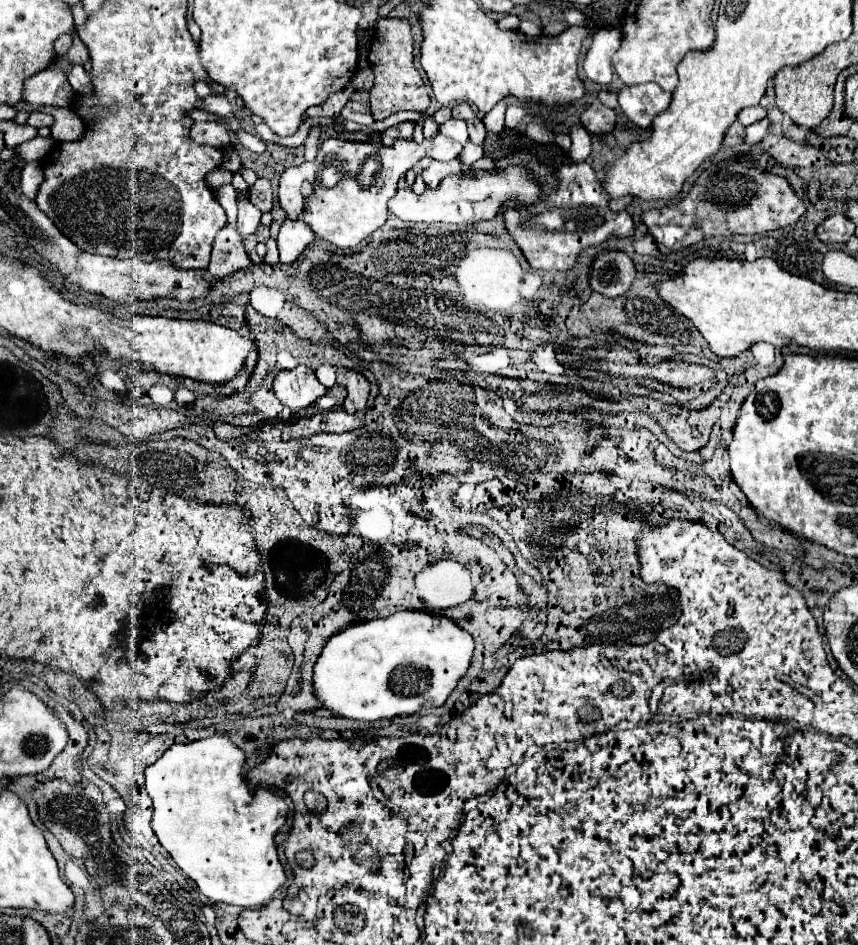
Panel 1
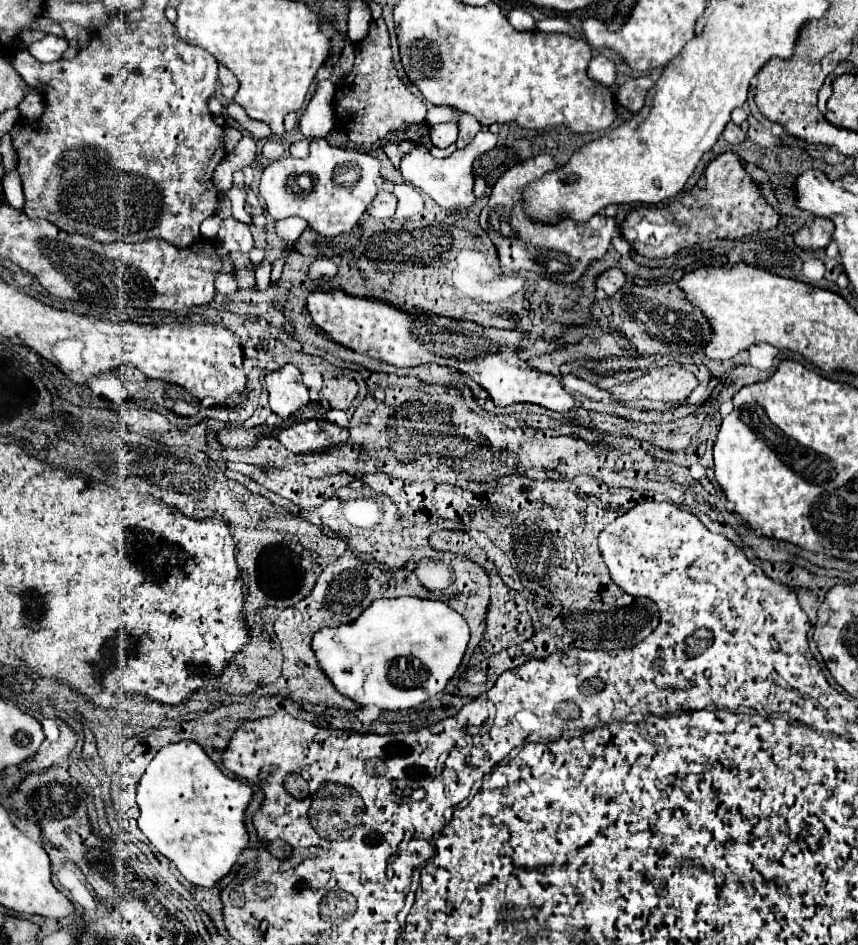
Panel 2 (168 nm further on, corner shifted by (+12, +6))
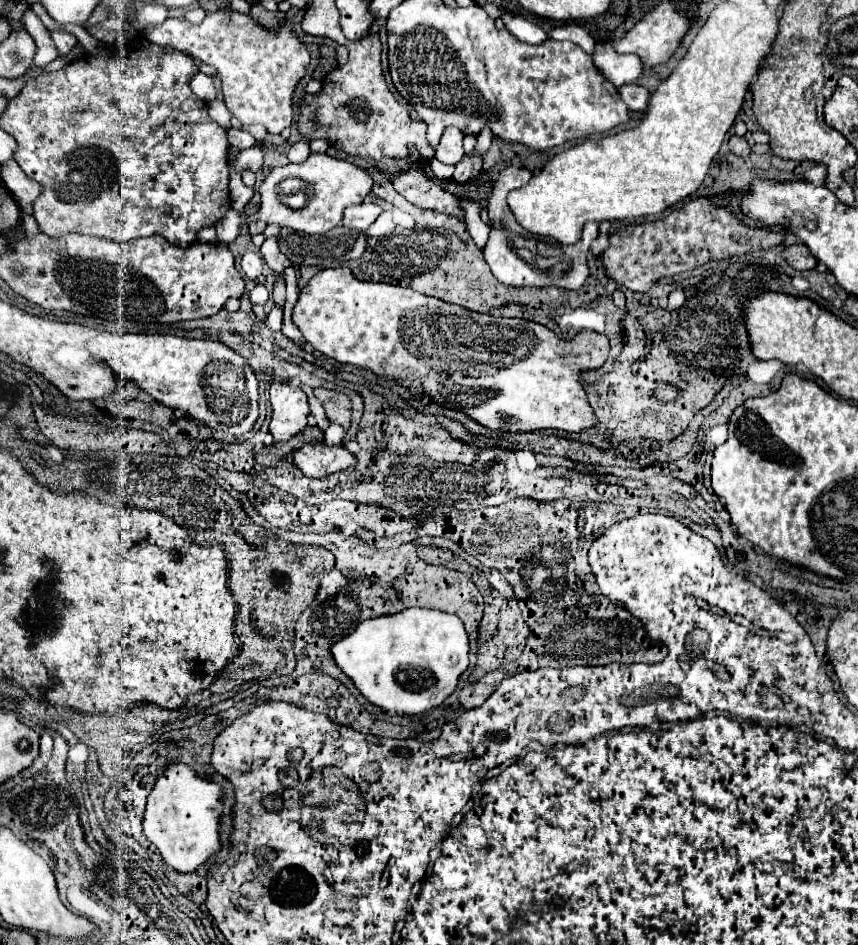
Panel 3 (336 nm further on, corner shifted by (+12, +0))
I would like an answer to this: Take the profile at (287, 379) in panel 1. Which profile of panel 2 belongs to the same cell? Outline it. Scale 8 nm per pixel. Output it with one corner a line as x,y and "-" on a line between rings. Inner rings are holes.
292,364
266,374
266,386
270,394
270,408
280,418
288,418
292,412
310,402
308,388
302,382
302,374

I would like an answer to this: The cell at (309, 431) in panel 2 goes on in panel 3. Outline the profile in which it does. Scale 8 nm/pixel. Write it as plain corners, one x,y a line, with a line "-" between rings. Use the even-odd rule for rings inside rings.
324,442
306,444
298,452
294,452
294,464
302,470
306,478
326,478
334,472
354,468
356,456
348,452
344,446
330,448

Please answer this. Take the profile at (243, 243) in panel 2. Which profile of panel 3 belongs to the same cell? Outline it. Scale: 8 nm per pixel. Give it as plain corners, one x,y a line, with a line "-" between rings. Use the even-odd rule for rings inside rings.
246,252
242,256
242,270
250,280
256,280
262,274
262,258
256,252

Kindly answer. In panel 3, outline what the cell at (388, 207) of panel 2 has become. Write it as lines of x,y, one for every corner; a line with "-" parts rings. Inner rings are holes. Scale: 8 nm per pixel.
372,202
360,204
360,206
350,206
350,208
346,208
346,212
342,216
342,226
354,228
354,230
366,230
370,224
374,224
374,220
380,216
380,212
382,210

